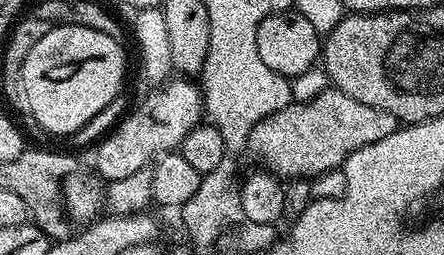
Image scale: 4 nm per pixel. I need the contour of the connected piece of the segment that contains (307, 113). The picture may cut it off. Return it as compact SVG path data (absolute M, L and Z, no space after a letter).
M329 88L321 92L321 96L313 96L313 100L292 101L290 106L281 108L281 112L273 112L273 116L261 120L261 124L251 129L245 150L260 158L264 162L260 163L268 171L284 179L311 180L314 174L338 171L350 154L369 144L377 144L377 140L385 140L385 136L400 126L396 115L361 104L361 100L353 100L353 96L345 96L345 92Z

